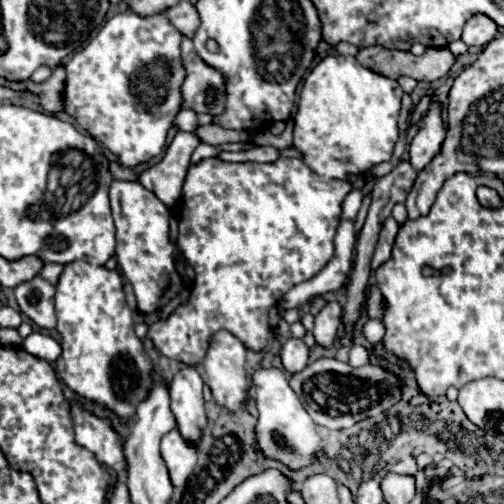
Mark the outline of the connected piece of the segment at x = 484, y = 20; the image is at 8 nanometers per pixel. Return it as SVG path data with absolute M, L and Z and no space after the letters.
M474 15L464 25L462 41L470 47L484 47L486 43L490 43L496 37L496 31L498 31L498 27L490 17Z

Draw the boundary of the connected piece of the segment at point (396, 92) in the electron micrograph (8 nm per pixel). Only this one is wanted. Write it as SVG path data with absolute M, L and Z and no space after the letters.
M330 55L304 81L294 117L294 147L304 153L304 163L322 177L366 177L374 165L392 157L402 95L404 91L394 79L362 67L356 57Z

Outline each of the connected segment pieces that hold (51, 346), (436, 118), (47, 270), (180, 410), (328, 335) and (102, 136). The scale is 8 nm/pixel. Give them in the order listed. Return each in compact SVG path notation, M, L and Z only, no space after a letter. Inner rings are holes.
M30 333L20 349L24 349L26 353L38 357L38 359L44 359L48 363L54 363L58 357L60 357L60 343L54 341L50 335L42 335L42 333Z
M430 103L428 115L424 117L424 127L410 143L410 163L414 169L424 169L428 161L440 151L444 141L444 123L440 117L440 105Z
M46 263L44 269L40 271L40 275L44 279L48 279L50 283L56 283L58 277L60 277L60 273L62 273L62 265L56 265L56 263Z
M184 367L176 373L170 385L170 409L176 417L176 427L182 435L182 439L188 445L200 445L204 429L206 429L206 413L204 413L204 399L202 399L202 379L196 371L196 367Z
M328 303L314 319L312 335L320 347L332 347L336 343L338 327L342 325L342 307L338 303Z
M128 11L108 19L100 33L88 45L76 50L66 63L66 113L74 117L98 143L108 147L124 167L148 163L152 157L160 155L166 145L166 133L182 109L180 85L186 79L186 69L180 59L180 41L180 31L174 29L164 13L140 17Z

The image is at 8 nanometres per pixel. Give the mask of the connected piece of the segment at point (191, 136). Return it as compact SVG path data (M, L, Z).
M178 131L172 143L166 147L164 157L140 175L140 183L148 191L156 193L166 207L174 207L180 201L180 189L190 165L190 155L198 145L200 139L194 131Z

